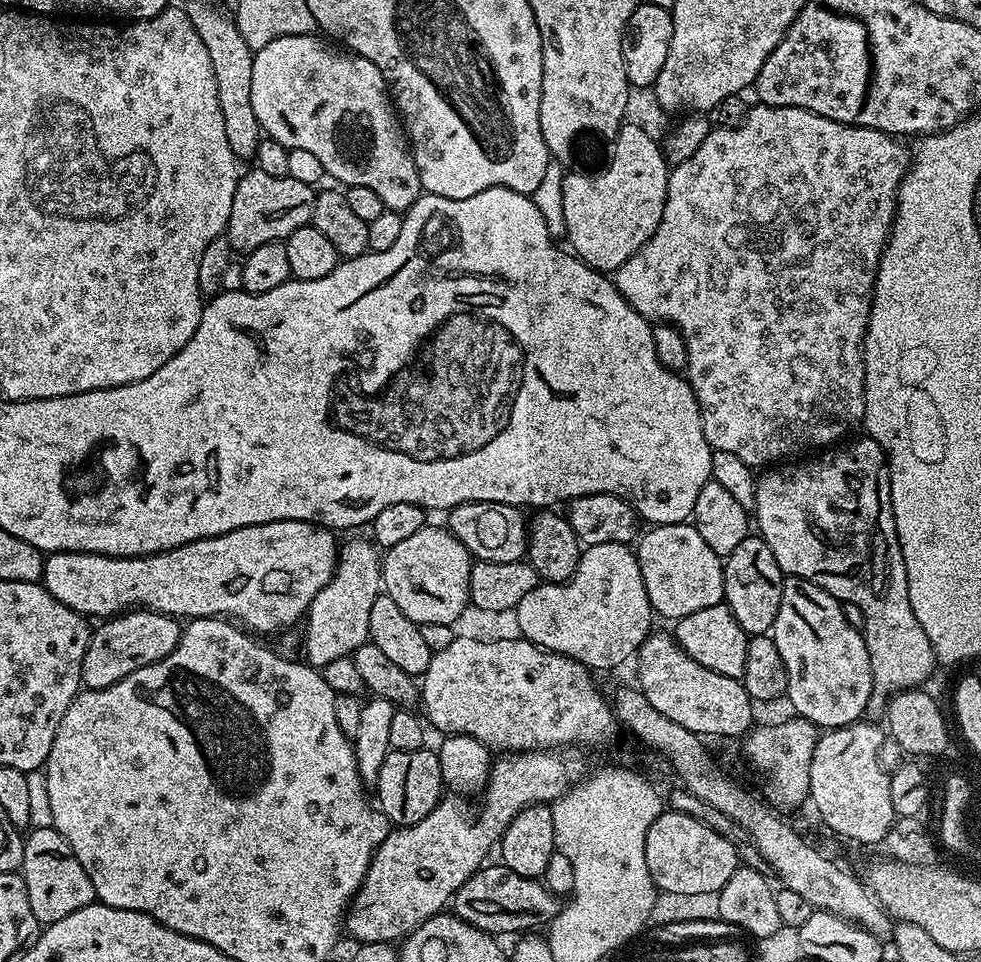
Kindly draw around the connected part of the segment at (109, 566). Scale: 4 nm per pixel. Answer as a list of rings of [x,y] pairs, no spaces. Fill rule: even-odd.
[[[279,520],[242,526],[221,536],[195,540],[174,550],[155,552],[152,556],[54,552],[44,561],[42,583],[49,594],[58,598],[58,602],[70,606],[85,618],[111,618],[125,610],[151,610],[177,618],[221,616],[239,622],[253,633],[280,632],[305,619],[318,590],[322,590],[322,586],[326,586],[336,573],[338,540],[332,536],[335,535],[319,524],[305,520]]]

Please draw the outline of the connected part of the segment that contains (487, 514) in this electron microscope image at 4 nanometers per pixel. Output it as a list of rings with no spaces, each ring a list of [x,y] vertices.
[[[470,502],[460,504],[447,513],[446,527],[476,560],[514,562],[524,560],[528,550],[528,525],[523,514],[515,504]]]

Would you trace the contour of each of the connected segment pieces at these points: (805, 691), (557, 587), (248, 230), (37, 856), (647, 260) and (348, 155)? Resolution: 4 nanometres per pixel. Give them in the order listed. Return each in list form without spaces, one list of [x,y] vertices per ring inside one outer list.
[[[785,575],[782,606],[778,606],[778,618],[774,618],[770,635],[774,646],[778,646],[778,654],[782,654],[782,662],[786,662],[786,700],[792,703],[792,708],[796,711],[793,713],[799,719],[808,720],[816,725],[817,729],[831,730],[855,724],[863,717],[860,715],[868,712],[868,703],[872,697],[872,667],[863,631],[846,622],[842,614],[841,601],[834,599],[826,590],[822,590],[822,586],[806,578]]]
[[[618,542],[589,544],[582,552],[582,566],[576,569],[565,584],[537,583],[530,594],[514,610],[519,635],[546,652],[568,656],[589,670],[616,668],[633,659],[642,642],[653,631],[654,613],[652,603],[646,594],[646,582],[642,582],[642,566],[635,551],[629,545]]]
[[[261,168],[245,171],[234,190],[234,203],[230,206],[230,218],[226,235],[237,253],[253,252],[271,240],[287,240],[294,230],[312,219],[317,189],[306,182],[298,182],[289,176],[266,174]]]
[[[51,826],[35,828],[24,836],[24,853],[18,871],[26,882],[26,895],[30,898],[34,918],[38,918],[42,926],[47,926],[62,922],[62,918],[74,914],[74,910],[82,910],[82,906],[90,906],[96,895],[94,882],[90,882],[86,870],[82,870],[82,862],[74,858],[74,850],[70,850],[66,838]]]
[[[757,103],[749,107],[748,116],[737,128],[713,127],[709,131],[706,142],[686,158],[686,162],[675,165],[668,173],[668,189],[666,190],[666,206],[662,210],[662,222],[658,222],[658,230],[654,230],[652,237],[638,249],[622,266],[614,273],[614,283],[616,288],[650,322],[661,324],[671,324],[682,334],[686,342],[686,354],[688,355],[688,366],[686,369],[686,379],[694,390],[698,398],[698,410],[702,414],[702,434],[706,442],[713,450],[727,450],[729,454],[735,454],[737,458],[742,458],[753,470],[760,470],[763,464],[767,466],[775,465],[777,462],[784,462],[787,456],[792,456],[795,452],[804,452],[807,448],[812,450],[824,450],[835,445],[841,438],[847,437],[852,427],[859,425],[864,418],[864,335],[868,329],[868,319],[872,309],[872,291],[876,285],[876,271],[880,265],[880,256],[884,253],[884,245],[888,242],[888,235],[892,233],[892,220],[896,216],[896,195],[900,189],[900,182],[908,172],[910,163],[909,149],[904,149],[899,139],[889,136],[882,130],[873,128],[861,128],[859,124],[839,124],[830,118],[822,118],[805,108],[775,108],[769,104]]]
[[[311,34],[275,38],[274,41],[256,50],[252,57],[254,78],[250,78],[250,103],[254,105],[254,114],[258,114],[258,122],[261,129],[266,133],[267,139],[277,140],[286,149],[297,148],[315,154],[318,162],[322,162],[325,173],[329,177],[333,176],[334,179],[341,180],[344,186],[348,188],[367,186],[370,190],[374,190],[374,194],[378,194],[378,198],[382,198],[387,211],[403,214],[412,207],[413,202],[422,194],[422,189],[418,178],[418,166],[412,157],[412,145],[408,143],[408,134],[404,130],[403,123],[395,107],[390,103],[388,83],[382,78],[382,70],[378,70],[378,66],[374,66],[374,62],[355,54],[345,54],[339,47],[336,47],[336,49],[331,48],[331,46],[336,47],[329,43],[327,39]]]

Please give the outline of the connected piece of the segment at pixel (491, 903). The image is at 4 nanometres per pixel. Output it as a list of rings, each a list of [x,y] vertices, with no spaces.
[[[495,863],[480,868],[456,891],[450,901],[450,908],[455,916],[483,932],[524,934],[535,929],[532,927],[539,920],[551,922],[559,914],[561,897],[555,896],[539,879],[522,878],[522,874],[514,874],[503,863]]]

